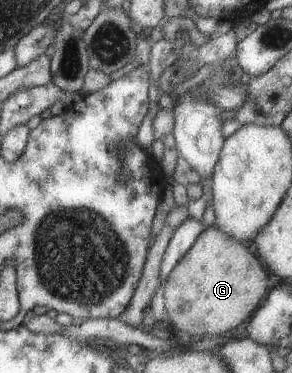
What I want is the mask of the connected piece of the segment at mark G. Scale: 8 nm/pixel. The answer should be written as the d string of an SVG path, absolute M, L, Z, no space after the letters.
M215 226L205 227L166 276L164 310L173 331L204 337L243 325L270 289L265 271L246 244Z

